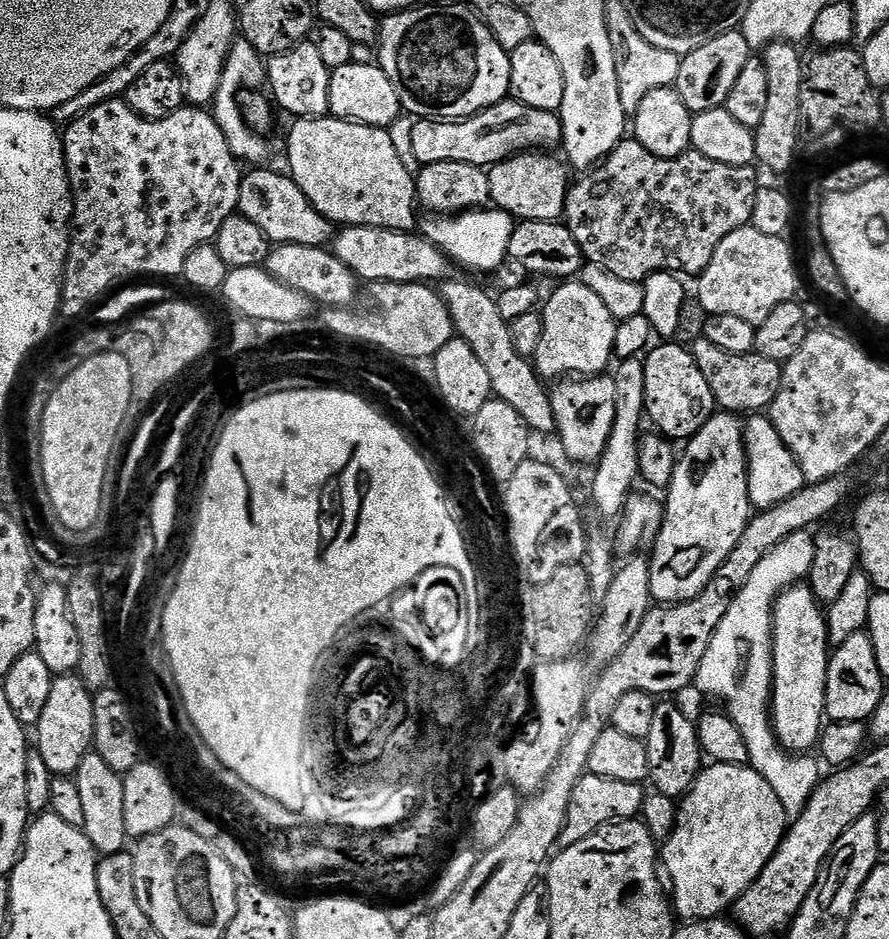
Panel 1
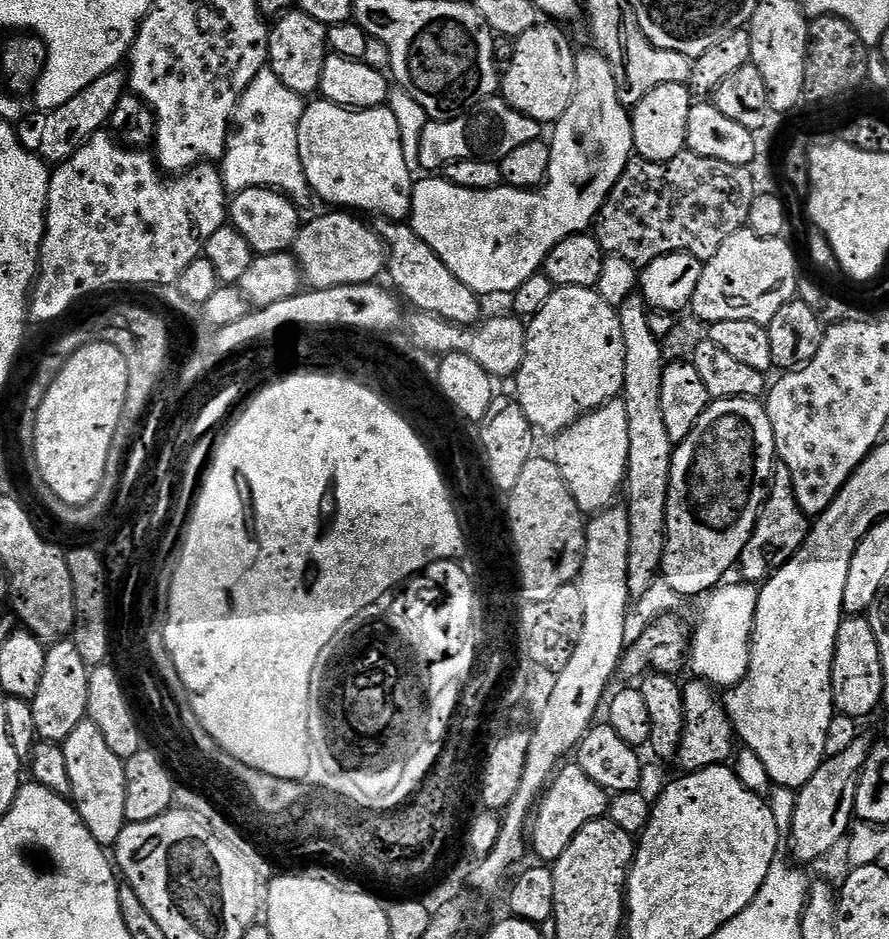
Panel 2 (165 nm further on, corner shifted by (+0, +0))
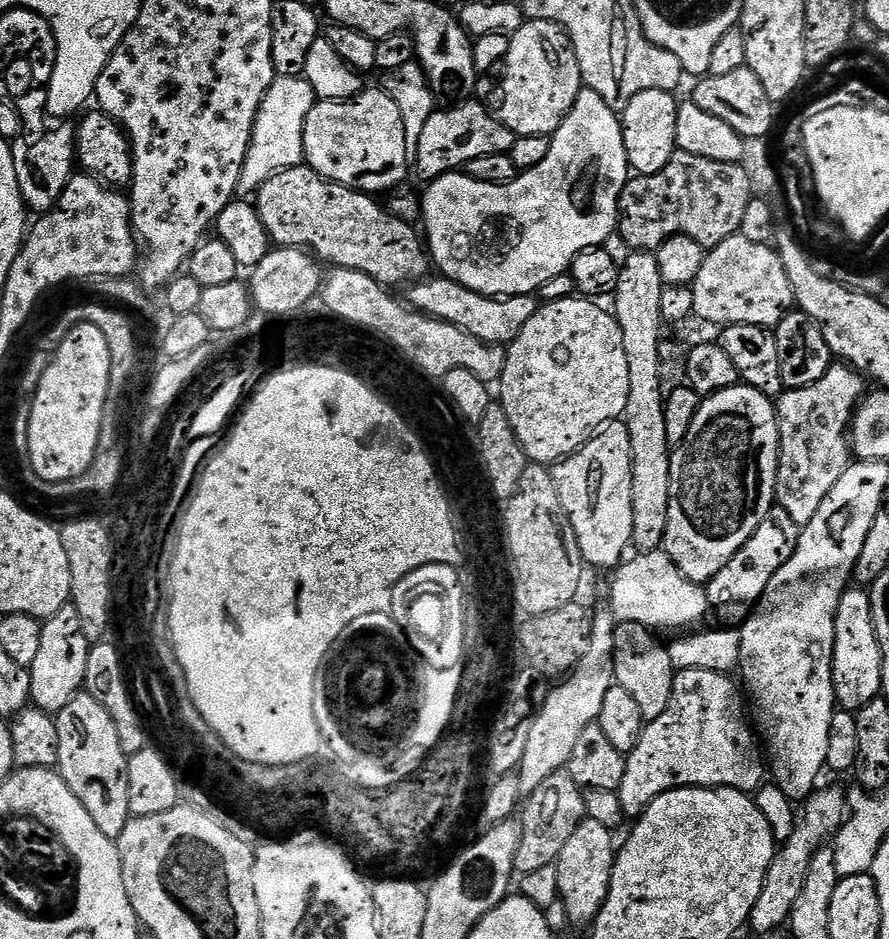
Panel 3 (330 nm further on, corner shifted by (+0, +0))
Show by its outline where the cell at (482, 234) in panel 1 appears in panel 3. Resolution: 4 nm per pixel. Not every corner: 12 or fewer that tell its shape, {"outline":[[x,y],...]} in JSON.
{"outline":[[581,87],[508,184],[422,195],[431,263],[531,296],[617,231],[618,113]]}

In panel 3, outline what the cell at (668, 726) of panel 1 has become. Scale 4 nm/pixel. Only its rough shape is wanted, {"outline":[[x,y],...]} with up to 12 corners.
{"outline":[[617,623],[615,683],[645,721],[670,706],[677,669],[668,644]]}

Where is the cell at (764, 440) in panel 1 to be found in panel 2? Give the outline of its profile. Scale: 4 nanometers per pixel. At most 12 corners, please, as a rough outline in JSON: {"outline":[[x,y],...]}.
{"outline":[[777,463],[738,561],[763,585],[806,542],[809,517]]}

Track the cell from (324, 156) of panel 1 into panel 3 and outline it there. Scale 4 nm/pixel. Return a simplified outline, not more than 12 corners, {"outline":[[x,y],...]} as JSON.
{"outline":[[394,98],[317,100],[304,159],[321,178],[391,193],[410,172]]}

